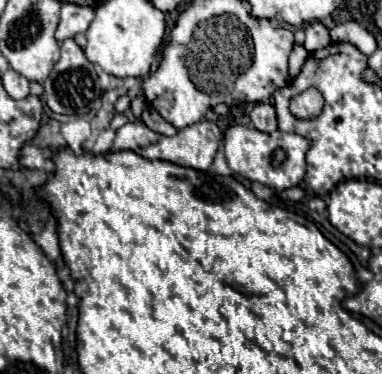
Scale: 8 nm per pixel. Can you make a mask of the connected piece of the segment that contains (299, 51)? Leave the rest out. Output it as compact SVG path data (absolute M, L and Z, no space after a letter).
M296 44L296 46L292 48L292 52L290 52L290 58L288 58L288 80L290 80L290 82L300 74L300 70L302 70L306 58L308 58L308 50L306 50L304 46L298 46L298 44Z

